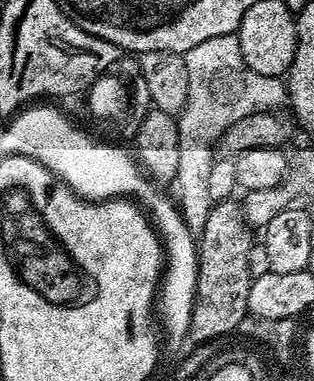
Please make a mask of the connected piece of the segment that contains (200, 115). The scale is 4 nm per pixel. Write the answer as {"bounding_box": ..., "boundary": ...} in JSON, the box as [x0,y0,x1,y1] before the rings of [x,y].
{"bounding_box":[170,34,286,238],"boundary":[[[236,34],[206,38],[206,42],[198,42],[198,46],[183,53],[183,57],[188,71],[188,101],[178,114],[178,174],[171,181],[170,188],[186,226],[198,238],[202,234],[202,226],[206,226],[206,218],[210,216],[214,203],[206,190],[210,166],[214,159],[212,143],[215,140],[217,143],[226,129],[234,126],[234,122],[255,112],[279,109],[279,104],[283,105],[286,100],[286,84],[279,76],[267,76],[250,70],[250,66],[246,66],[242,58],[240,38]]]}

